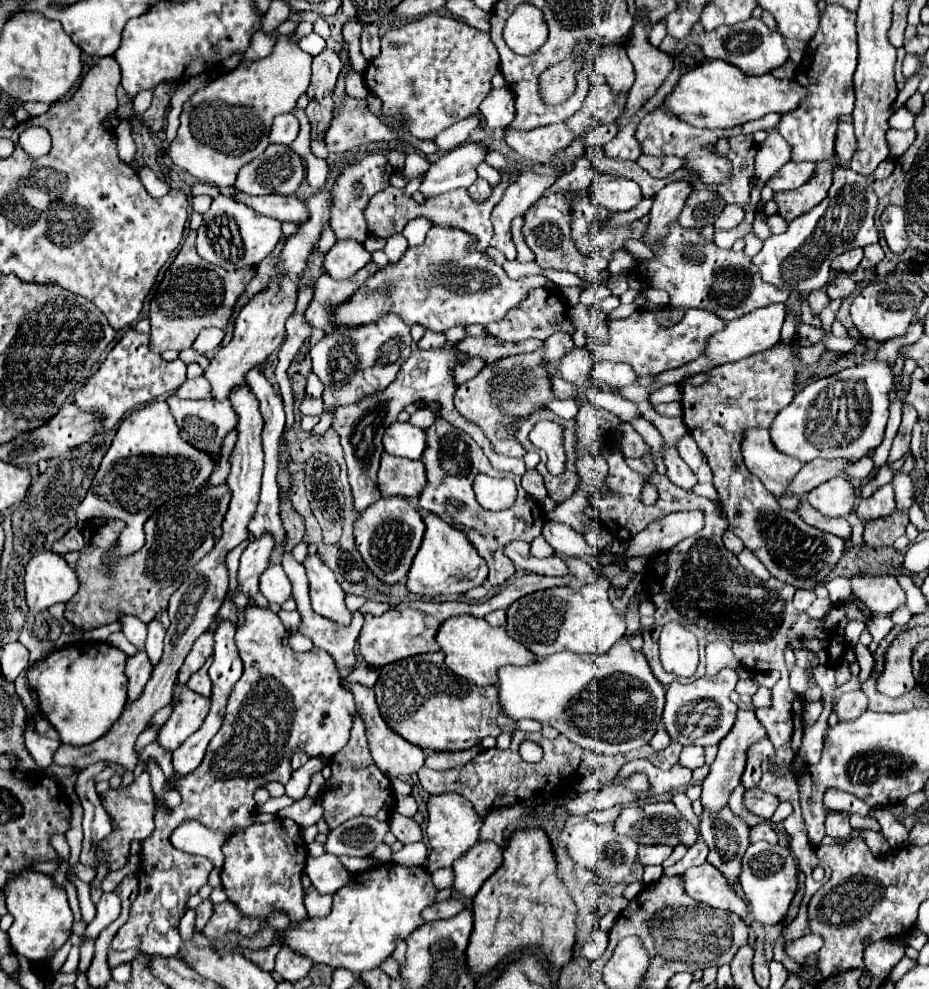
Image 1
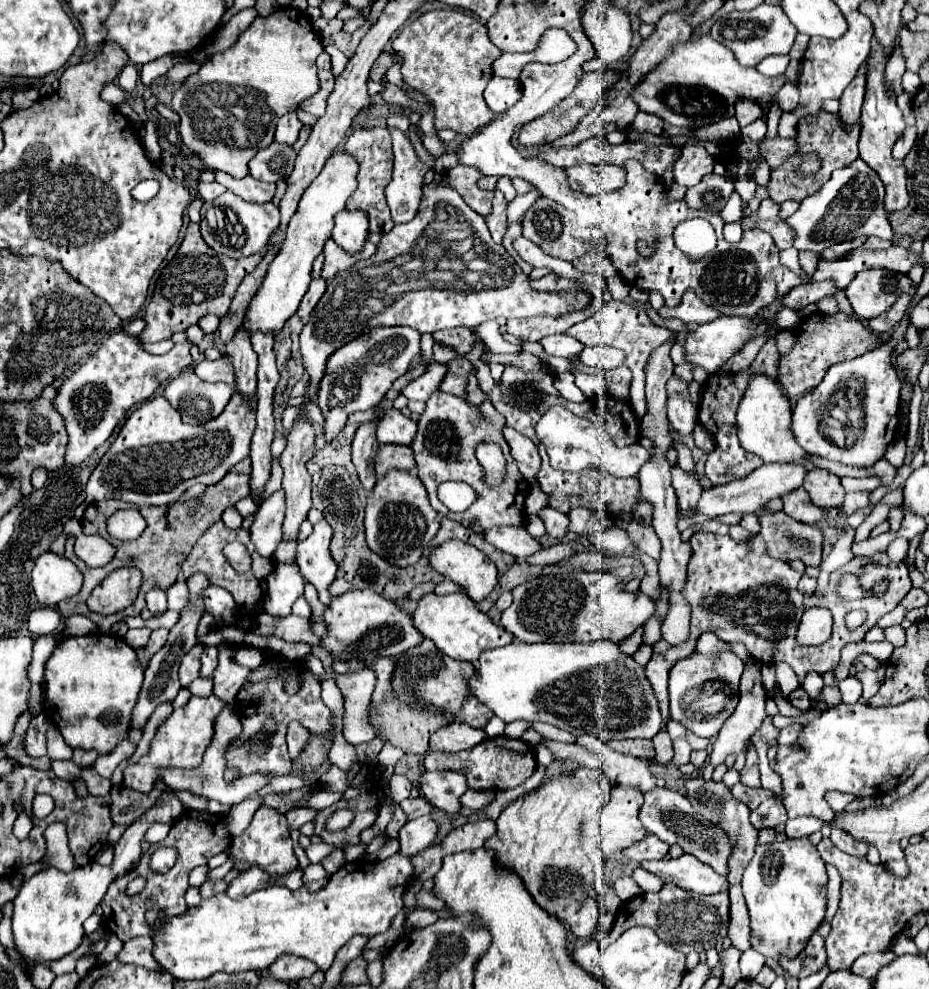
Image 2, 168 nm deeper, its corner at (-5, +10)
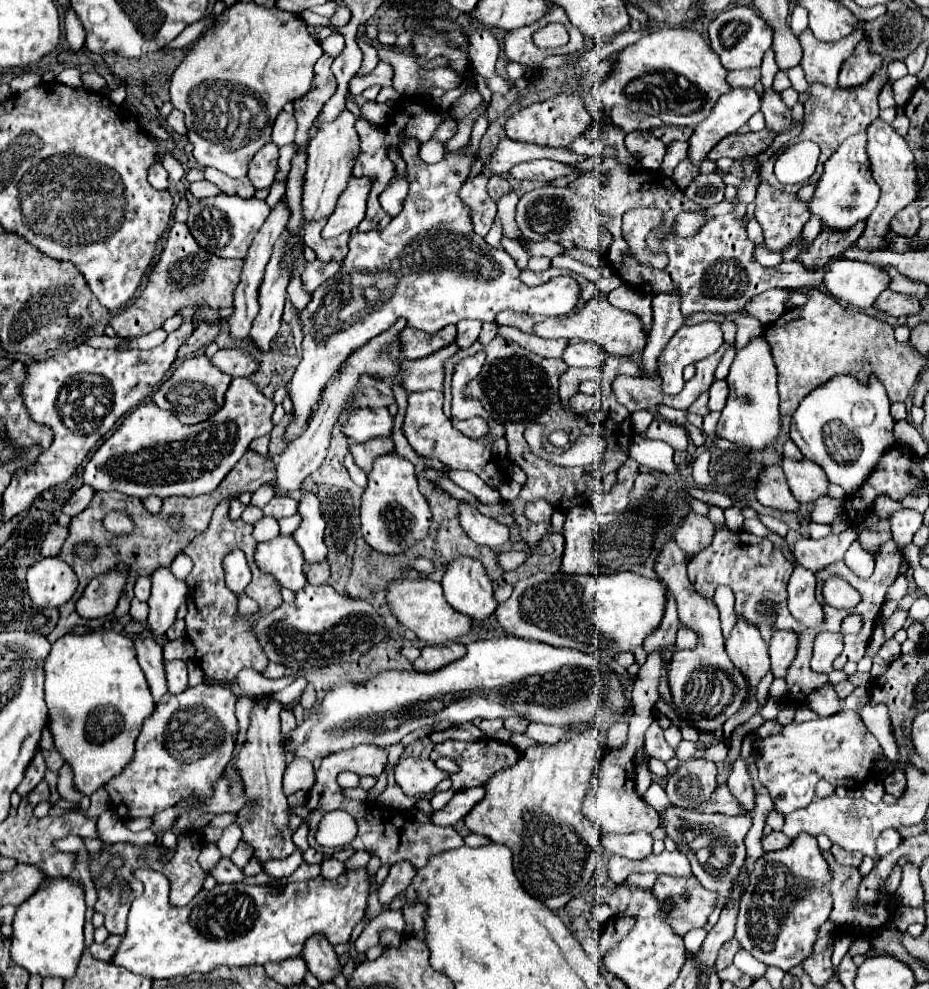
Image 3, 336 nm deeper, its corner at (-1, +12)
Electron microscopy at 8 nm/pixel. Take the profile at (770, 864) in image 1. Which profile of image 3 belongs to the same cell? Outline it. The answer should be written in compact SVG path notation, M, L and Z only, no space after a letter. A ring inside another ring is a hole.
M801 833L789 847L765 853L755 863L747 893L743 893L735 939L765 965L775 965L783 971L801 965L813 953L819 927L829 919L833 909L829 885L831 869L815 837ZM803 887L807 887L807 895L799 899Z

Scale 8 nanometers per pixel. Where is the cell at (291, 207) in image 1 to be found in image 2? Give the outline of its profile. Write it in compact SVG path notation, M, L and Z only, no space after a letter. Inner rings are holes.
M215 173L215 179L225 185L229 191L233 191L235 195L243 197L245 201L251 203L269 203L275 197L275 183L263 183L263 181L255 181L251 175L243 177L243 179L235 179L227 173Z

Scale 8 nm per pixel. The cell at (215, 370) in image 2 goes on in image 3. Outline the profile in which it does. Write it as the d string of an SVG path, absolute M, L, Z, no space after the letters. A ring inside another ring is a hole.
M237 347L219 349L211 361L231 377L251 377L259 369L259 363L253 359L253 355Z

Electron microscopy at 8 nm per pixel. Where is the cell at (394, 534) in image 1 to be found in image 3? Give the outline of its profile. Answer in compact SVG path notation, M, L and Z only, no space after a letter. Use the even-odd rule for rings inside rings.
M387 453L373 461L373 469L367 477L369 485L365 487L361 503L363 537L375 551L391 555L403 553L419 539L423 539L431 525L431 511L417 487L415 465L397 453Z

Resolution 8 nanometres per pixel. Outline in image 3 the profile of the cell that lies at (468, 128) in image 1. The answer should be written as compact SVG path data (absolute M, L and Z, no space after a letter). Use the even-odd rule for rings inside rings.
M449 119L449 121L443 121L443 123L437 127L433 139L441 141L441 143L447 143L455 133L457 133L457 123L455 123L453 119Z

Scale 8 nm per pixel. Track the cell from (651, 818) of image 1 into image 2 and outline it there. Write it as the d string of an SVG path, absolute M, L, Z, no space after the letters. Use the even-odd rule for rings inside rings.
M655 789L645 795L645 803L639 809L639 821L647 829L647 833L657 835L661 841L673 845L681 845L685 853L695 855L703 863L709 863L719 875L727 875L727 855L731 851L729 839L719 831L719 827L713 827L711 821L703 819L689 803L689 799L677 791L669 789Z

